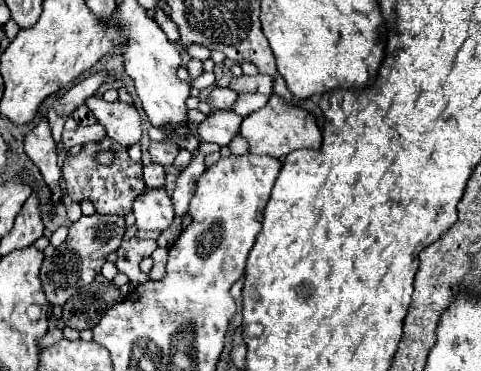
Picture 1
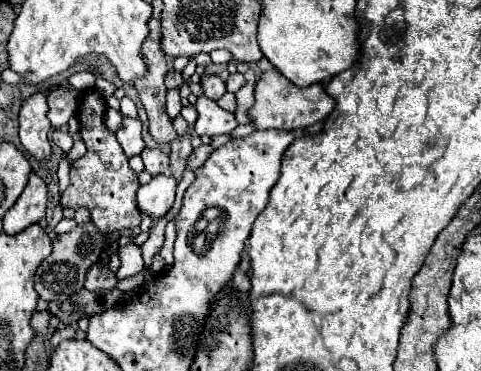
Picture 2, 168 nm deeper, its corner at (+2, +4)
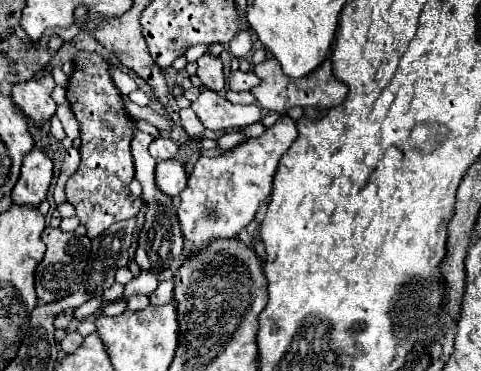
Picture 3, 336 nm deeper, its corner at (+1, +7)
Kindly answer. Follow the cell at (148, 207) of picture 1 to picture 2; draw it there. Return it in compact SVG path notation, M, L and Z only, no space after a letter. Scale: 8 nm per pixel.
M154 175L148 185L138 189L138 209L150 217L166 215L174 205L176 185L178 181L172 175Z

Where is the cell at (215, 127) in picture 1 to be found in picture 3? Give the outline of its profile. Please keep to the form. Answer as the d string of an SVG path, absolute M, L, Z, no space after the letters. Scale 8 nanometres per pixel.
M203 90L199 98L191 104L201 124L209 130L229 130L229 128L245 128L261 120L259 106L241 106L233 104L221 94L211 90Z

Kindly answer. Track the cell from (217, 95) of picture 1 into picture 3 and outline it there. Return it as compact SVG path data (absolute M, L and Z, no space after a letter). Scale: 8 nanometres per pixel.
M203 54L197 60L199 68L197 68L197 76L203 82L205 88L213 90L213 92L221 92L225 90L225 76L223 76L223 64L219 58Z

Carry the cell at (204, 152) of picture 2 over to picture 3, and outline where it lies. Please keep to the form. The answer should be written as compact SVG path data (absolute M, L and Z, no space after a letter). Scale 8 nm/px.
M225 132L221 138L217 138L217 148L221 148L221 150L231 150L231 148L235 148L237 144L241 144L243 140L245 140L245 136L239 134L239 132Z

